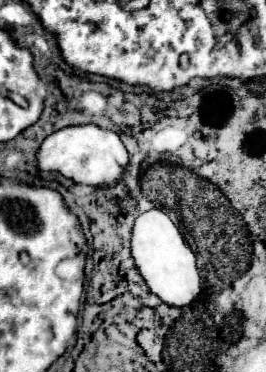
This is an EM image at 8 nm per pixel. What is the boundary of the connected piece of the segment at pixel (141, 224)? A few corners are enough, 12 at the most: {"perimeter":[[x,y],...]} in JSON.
{"perimeter":[[162,209],[136,217],[132,259],[170,307],[202,295],[196,255]]}

